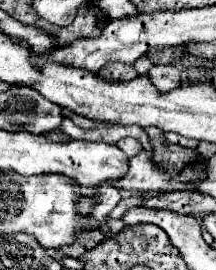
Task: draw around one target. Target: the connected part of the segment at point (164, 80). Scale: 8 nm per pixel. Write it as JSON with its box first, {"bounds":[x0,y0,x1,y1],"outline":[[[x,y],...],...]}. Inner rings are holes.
{"bounds":[147,66,181,92],"outline":[[[151,66],[147,76],[151,76],[151,82],[163,92],[169,92],[181,84],[181,72],[175,66]]]}

